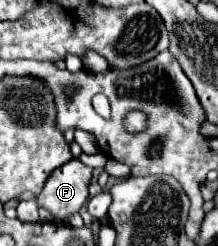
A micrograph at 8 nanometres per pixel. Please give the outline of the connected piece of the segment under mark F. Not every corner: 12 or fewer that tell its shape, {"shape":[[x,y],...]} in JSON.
{"shape":[[71,159],[47,179],[38,206],[67,219],[87,203],[91,167]]}

